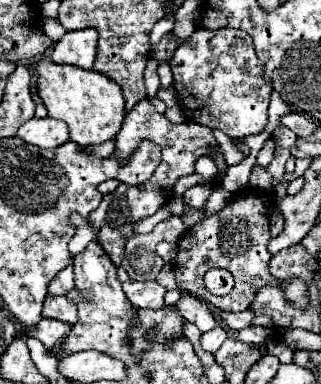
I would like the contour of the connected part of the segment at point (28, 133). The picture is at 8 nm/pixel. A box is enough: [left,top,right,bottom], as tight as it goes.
[18,118,68,148]

